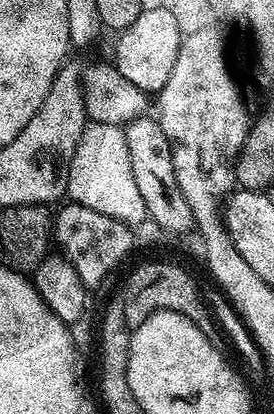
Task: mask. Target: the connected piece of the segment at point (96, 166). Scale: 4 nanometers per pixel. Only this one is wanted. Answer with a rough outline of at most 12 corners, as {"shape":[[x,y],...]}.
{"shape":[[86,124],[70,202],[130,227],[146,220],[122,126]]}

